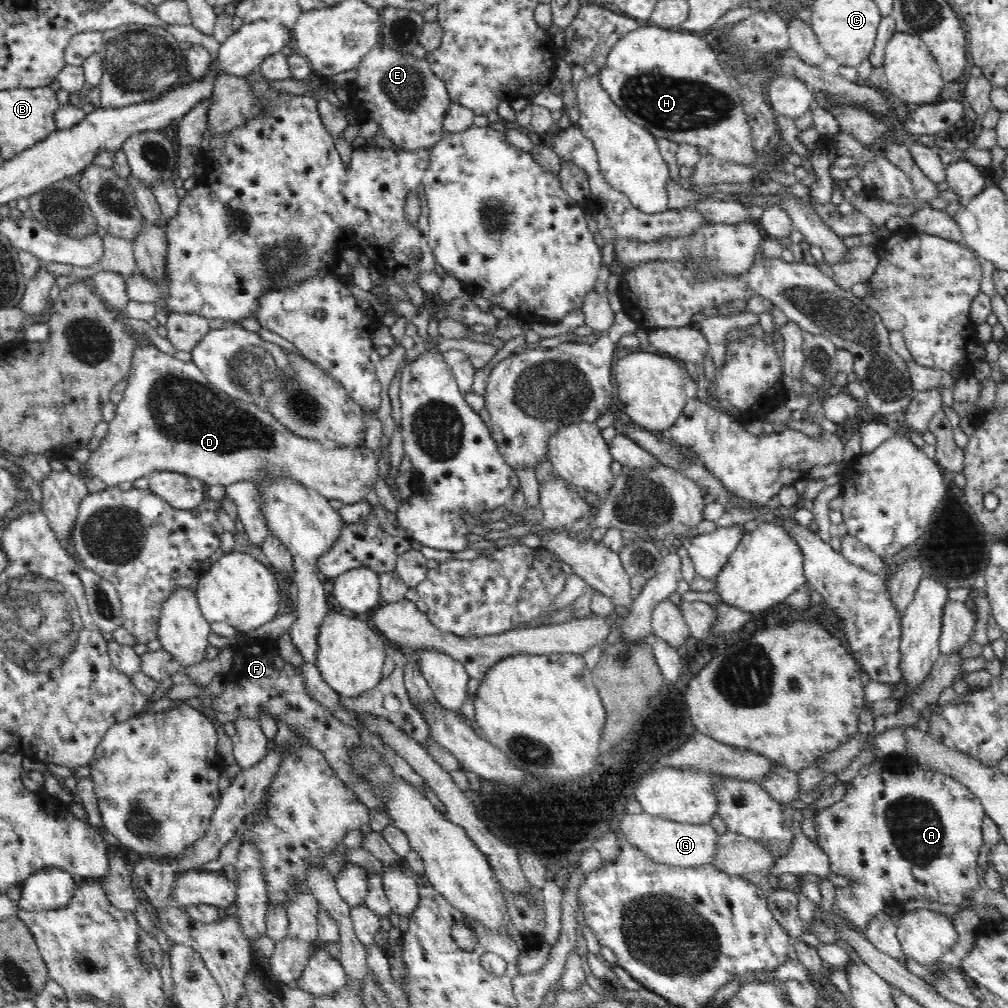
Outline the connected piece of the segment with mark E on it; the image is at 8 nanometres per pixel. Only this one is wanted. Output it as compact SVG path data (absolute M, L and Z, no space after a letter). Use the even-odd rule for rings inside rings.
M378 44L361 60L357 73L353 102L362 102L369 117L380 123L383 141L391 140L407 150L432 148L440 141L449 98L444 83L434 75L426 58L394 52Z

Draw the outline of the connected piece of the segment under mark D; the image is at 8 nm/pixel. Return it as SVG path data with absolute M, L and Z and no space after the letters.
M115 270L97 272L93 276L99 297L114 312L114 319L128 338L132 339L132 358L128 376L128 386L123 400L117 403L115 417L109 421L107 435L100 446L91 452L91 458L85 466L107 486L117 487L122 482L134 482L137 478L148 477L156 471L176 471L186 476L201 480L203 483L234 484L234 482L250 480L264 483L280 483L292 480L292 483L320 493L327 499L338 499L344 504L352 504L365 496L363 487L376 482L376 454L371 448L336 447L324 448L318 439L300 436L282 424L271 412L262 411L254 404L232 399L215 388L204 376L194 362L184 362L176 356L168 355L158 349L148 336L124 324L128 303L132 302L127 291L124 275Z

